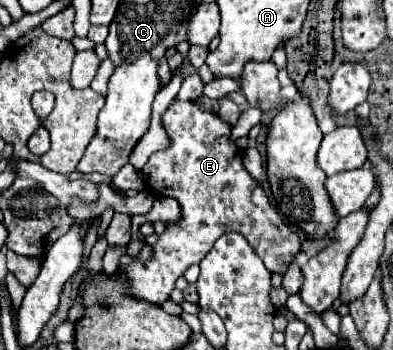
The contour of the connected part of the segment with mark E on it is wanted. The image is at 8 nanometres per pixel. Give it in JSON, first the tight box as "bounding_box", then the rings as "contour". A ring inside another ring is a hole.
{"bounding_box":[122,100,300,304],"contour":[[[182,100],[170,102],[162,116],[162,126],[168,132],[172,146],[148,158],[142,168],[142,178],[152,196],[174,198],[180,204],[180,218],[178,222],[166,224],[166,230],[152,246],[154,254],[148,262],[122,266],[122,276],[128,282],[128,296],[162,304],[170,298],[176,278],[180,278],[192,264],[198,264],[226,232],[242,234],[262,258],[264,266],[282,276],[300,252],[300,238],[272,208],[260,182],[256,182],[242,166],[242,152],[230,142],[232,126],[198,104]],[[248,212],[250,218],[254,212],[254,222],[248,222]]]}

